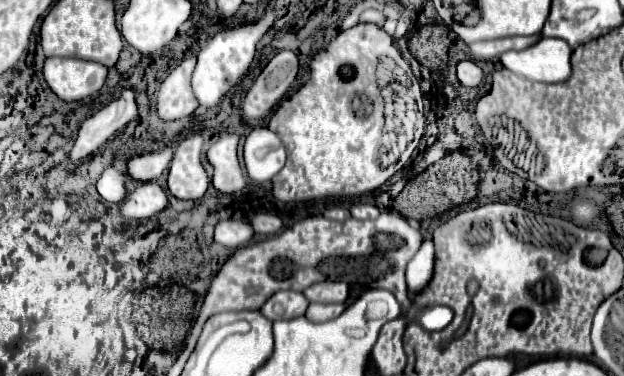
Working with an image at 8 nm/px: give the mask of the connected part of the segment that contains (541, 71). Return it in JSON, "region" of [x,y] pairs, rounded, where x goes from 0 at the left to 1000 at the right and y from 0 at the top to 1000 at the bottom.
{"region":[[[869,104],[840,136],[811,136],[804,173],[833,205],[869,221],[901,221],[913,205],[913,120],[904,104]]]}

